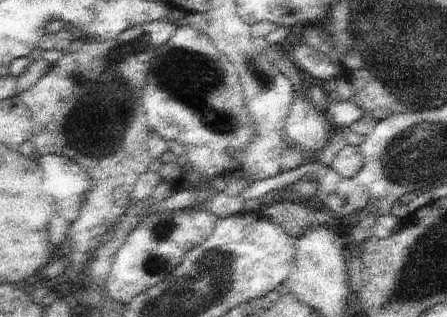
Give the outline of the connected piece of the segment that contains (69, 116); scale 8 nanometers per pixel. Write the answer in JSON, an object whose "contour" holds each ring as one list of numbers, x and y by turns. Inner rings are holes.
{"contour":[[174,18,152,21,148,24,132,26,115,38,101,43,88,40,76,52,64,53,45,76,29,89,21,93,20,98,33,114,33,132,31,141,36,147,36,156,54,153,65,156,76,162,84,172,90,174,94,186,82,198,80,216,71,224,71,273,81,275,89,264,94,252,103,245,104,240,113,231,117,222,129,211,131,192,138,178,149,170,152,156,148,152,147,142,152,128,146,120,146,112,142,106,142,92,146,86,146,78,150,72,150,62,156,56,156,50,166,44,178,26]]}

